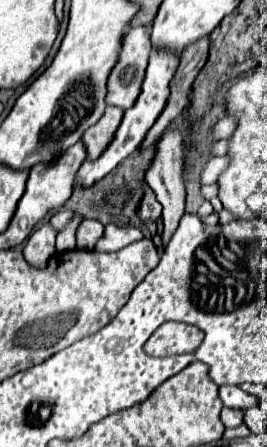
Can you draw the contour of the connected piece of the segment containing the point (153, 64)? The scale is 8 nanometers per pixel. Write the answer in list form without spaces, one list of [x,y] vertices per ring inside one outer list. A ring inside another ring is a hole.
[[[150,53],[150,63],[148,63],[146,77],[144,77],[144,83],[142,83],[142,91],[140,91],[136,103],[130,109],[124,111],[122,123],[120,123],[118,131],[114,133],[114,139],[110,141],[110,145],[104,149],[104,153],[96,161],[86,159],[82,163],[82,167],[78,169],[78,181],[76,181],[78,187],[90,187],[90,185],[94,185],[104,175],[108,175],[120,161],[124,161],[130,153],[134,153],[138,149],[138,145],[146,137],[148,129],[154,125],[154,121],[158,119],[158,115],[162,113],[162,109],[166,105],[166,99],[168,99],[168,93],[170,93],[168,83],[172,79],[176,67],[178,67],[178,57],[168,57],[168,53]]]

